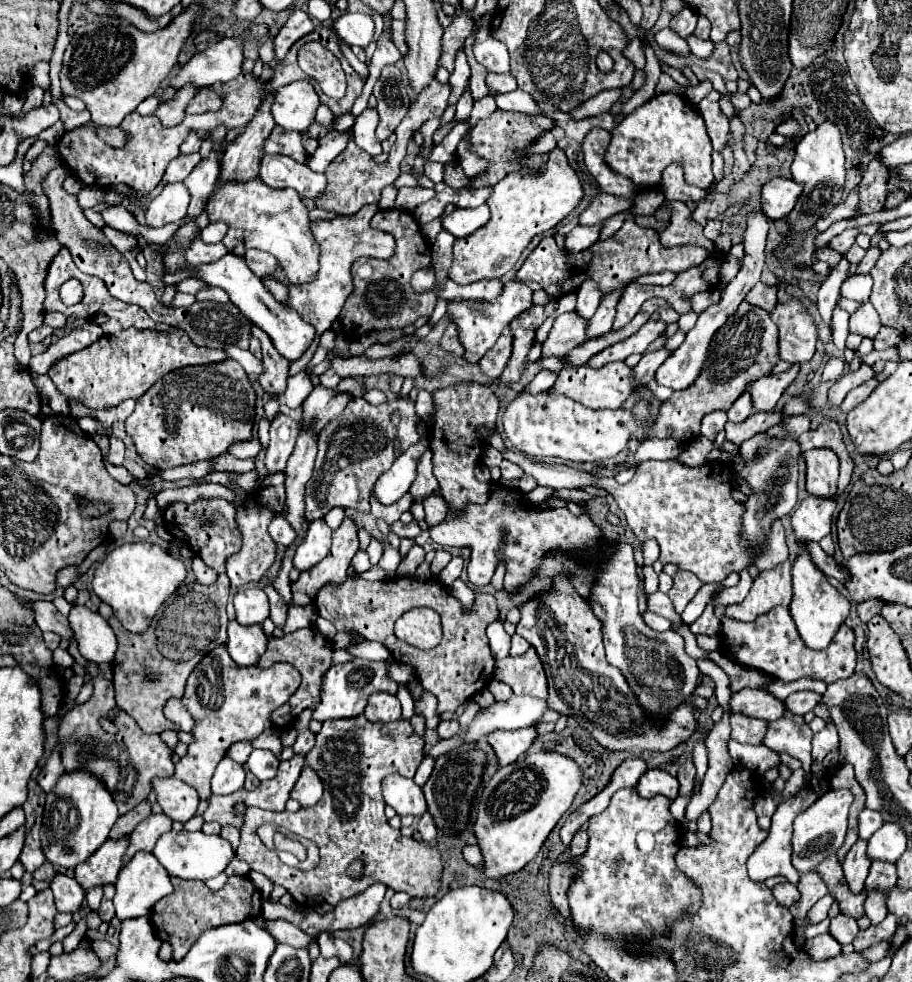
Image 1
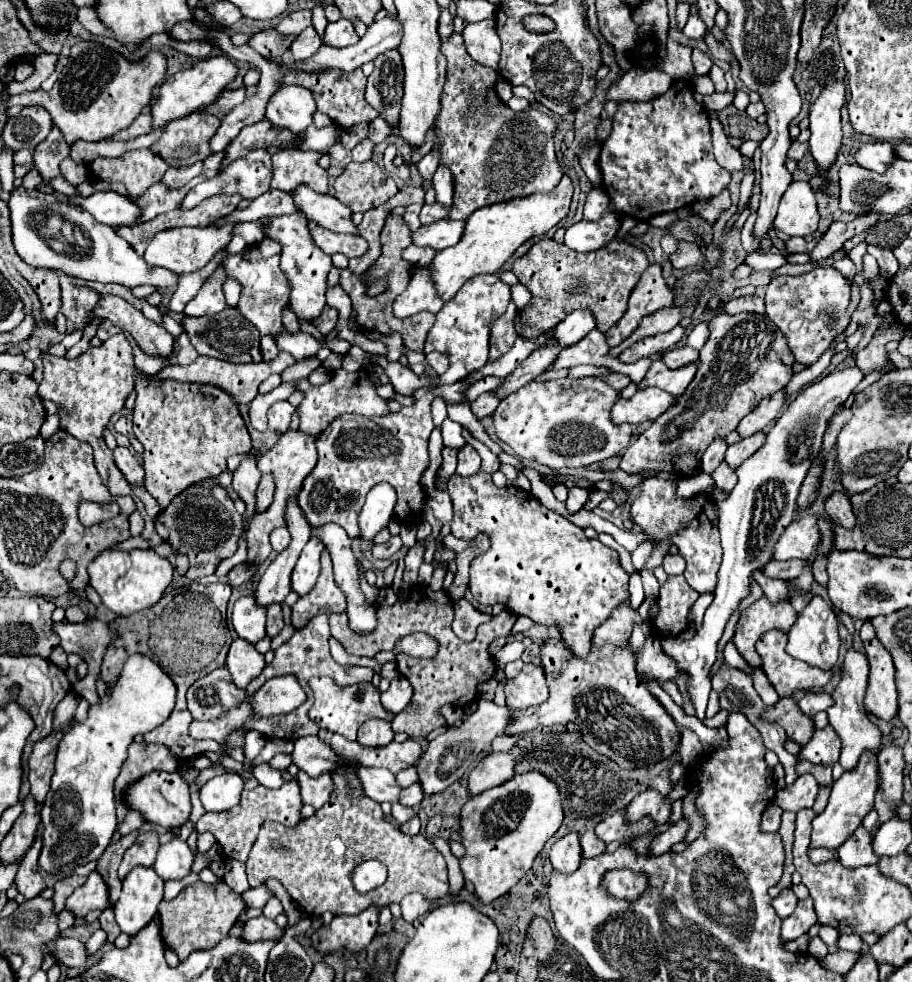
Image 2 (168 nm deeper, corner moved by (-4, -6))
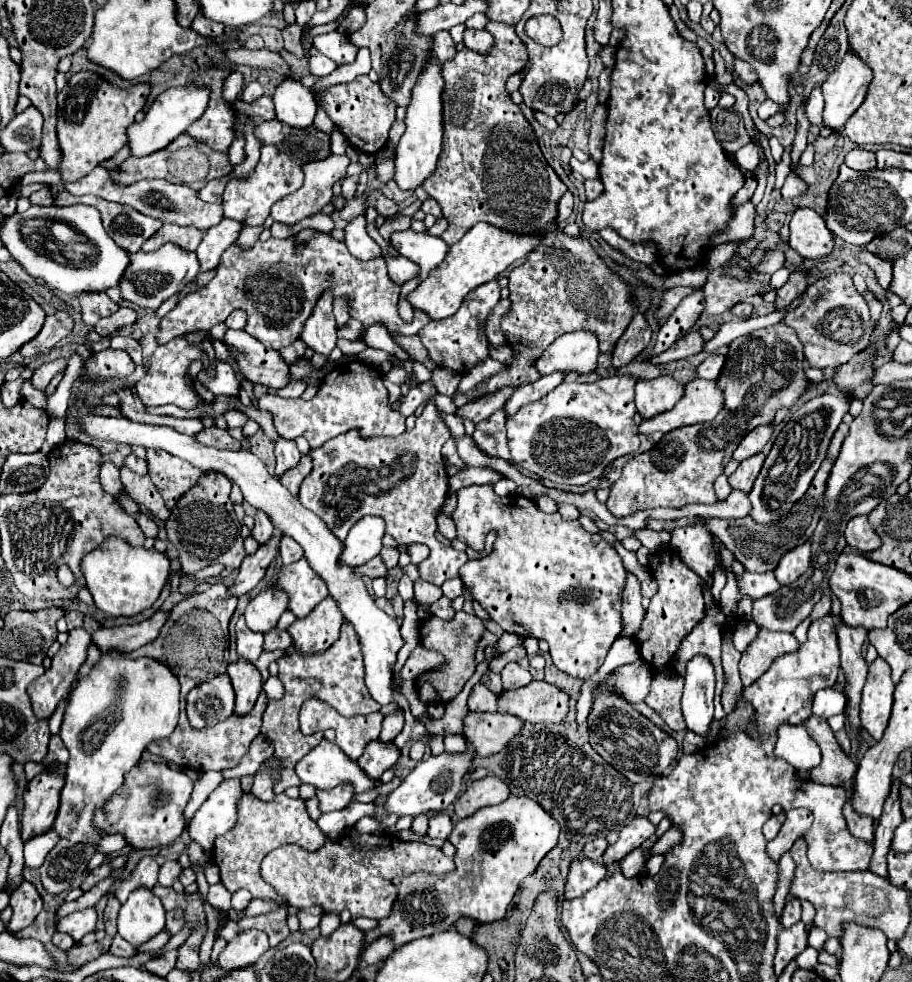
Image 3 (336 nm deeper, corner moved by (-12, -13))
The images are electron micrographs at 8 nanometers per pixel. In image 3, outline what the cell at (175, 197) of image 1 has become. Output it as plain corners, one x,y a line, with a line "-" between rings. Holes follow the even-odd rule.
262,146
260,162
256,166
254,176
248,180
230,180
226,184
226,190
222,196
224,216
232,218
244,226
260,226
268,218
272,204
278,202
280,198
296,192
302,186
302,178
304,178
304,174
302,174
302,168
298,162
294,162
290,156
282,154
274,146

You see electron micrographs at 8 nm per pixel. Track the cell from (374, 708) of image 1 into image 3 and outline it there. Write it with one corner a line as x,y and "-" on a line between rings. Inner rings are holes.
374,740
366,746
364,754
358,758
358,766
368,778
380,780
380,776
396,764
398,756
400,752
394,744
382,744
380,740

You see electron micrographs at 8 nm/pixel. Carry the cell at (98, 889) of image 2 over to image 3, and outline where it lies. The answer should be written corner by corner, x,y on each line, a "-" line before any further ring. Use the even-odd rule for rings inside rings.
86,908
82,912
72,912
72,914
64,916
62,920
58,920
56,930
70,934
72,940
78,944
88,932
94,932
94,926
96,926
96,910

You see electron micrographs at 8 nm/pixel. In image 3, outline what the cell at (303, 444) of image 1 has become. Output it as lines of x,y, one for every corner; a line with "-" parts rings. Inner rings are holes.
276,586
262,590
254,600
250,600
244,612
246,626
252,632
260,632
260,634
270,632
280,620
280,616
284,614
286,600
288,600
286,594
282,594

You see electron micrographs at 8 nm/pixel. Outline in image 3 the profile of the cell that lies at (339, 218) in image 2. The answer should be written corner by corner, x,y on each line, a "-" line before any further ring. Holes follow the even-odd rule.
358,216
356,220
346,224
346,246
350,250
352,256
356,256
358,260
374,260
380,258
380,246
366,234
366,220
364,216

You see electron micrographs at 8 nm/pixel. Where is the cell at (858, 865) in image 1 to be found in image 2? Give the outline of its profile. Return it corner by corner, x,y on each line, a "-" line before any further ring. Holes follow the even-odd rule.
858,827
858,831
854,831
854,835
850,835
850,839
838,849
840,863
844,867
864,867
870,863
878,863
878,855
874,855
870,843
870,833
864,827

